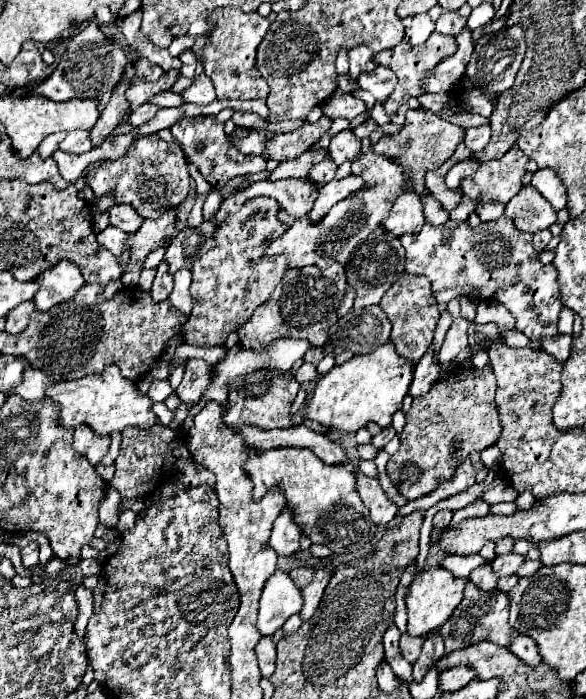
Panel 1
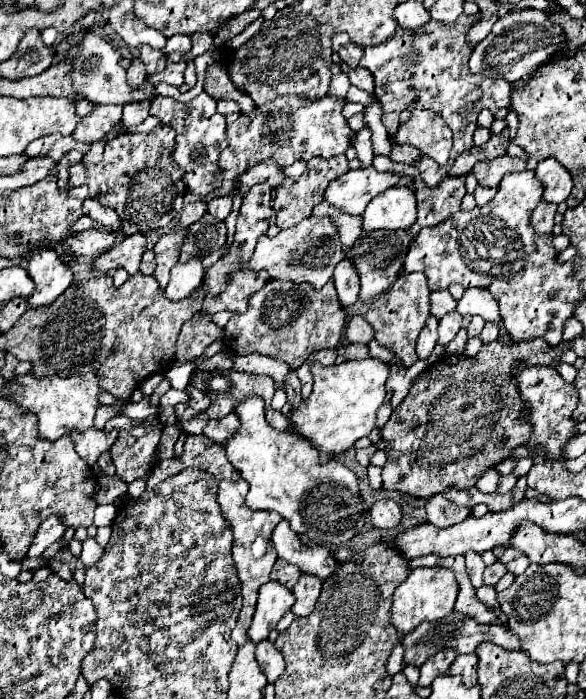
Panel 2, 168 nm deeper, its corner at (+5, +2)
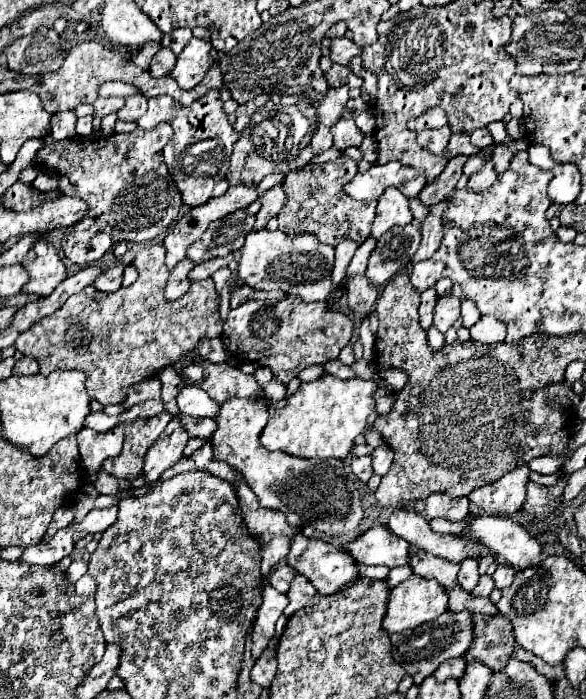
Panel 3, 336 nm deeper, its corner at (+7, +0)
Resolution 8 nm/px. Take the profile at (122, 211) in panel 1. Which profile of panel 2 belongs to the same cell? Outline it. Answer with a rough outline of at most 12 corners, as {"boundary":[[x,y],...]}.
{"boundary":[[92,198],[84,200],[84,214],[94,222],[120,230],[114,210],[100,206]]}

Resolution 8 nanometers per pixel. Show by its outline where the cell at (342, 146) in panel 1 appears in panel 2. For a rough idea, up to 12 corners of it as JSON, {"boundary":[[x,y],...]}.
{"boundary":[[276,98],[228,124],[222,178],[334,158],[344,98]]}

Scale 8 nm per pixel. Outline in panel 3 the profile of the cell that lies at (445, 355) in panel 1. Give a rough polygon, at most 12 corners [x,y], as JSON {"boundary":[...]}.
{"boundary":[[440,298],[434,308],[434,326],[446,334],[460,318],[460,300]]}

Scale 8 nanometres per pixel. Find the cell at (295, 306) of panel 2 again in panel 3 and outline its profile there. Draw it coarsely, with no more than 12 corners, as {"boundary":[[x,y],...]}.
{"boundary":[[246,300],[222,342],[288,384],[338,358],[352,320],[328,302]]}

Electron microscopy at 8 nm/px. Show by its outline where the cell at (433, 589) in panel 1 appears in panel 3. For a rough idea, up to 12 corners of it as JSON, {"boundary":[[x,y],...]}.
{"boundary":[[412,574],[392,588],[382,628],[416,628],[448,610],[436,580]]}

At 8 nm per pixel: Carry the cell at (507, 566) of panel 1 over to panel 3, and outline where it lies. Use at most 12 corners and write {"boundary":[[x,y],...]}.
{"boundary":[[480,576],[474,596],[488,596],[494,590],[492,576]]}

